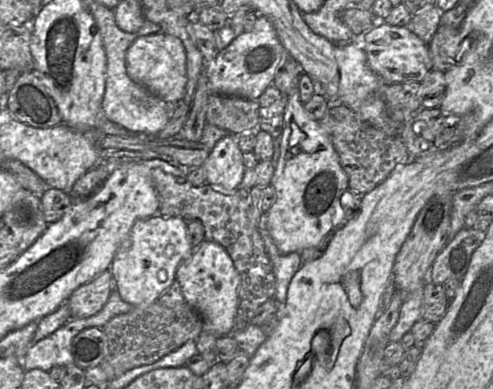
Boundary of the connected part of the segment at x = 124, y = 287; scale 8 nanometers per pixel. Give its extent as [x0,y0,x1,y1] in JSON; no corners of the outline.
[110,214,193,307]

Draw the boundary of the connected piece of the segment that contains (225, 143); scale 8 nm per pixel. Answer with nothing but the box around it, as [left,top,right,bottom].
[202,135,245,190]

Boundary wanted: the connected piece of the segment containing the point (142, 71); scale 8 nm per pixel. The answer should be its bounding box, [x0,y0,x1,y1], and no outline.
[125,33,188,104]

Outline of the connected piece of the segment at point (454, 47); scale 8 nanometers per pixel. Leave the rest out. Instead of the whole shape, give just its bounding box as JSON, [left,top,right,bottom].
[429,25,462,72]

